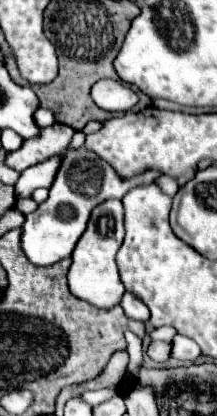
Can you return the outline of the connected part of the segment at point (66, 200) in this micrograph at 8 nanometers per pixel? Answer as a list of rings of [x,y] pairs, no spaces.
[[[86,148],[68,150],[62,158],[60,170],[54,178],[54,184],[50,188],[50,196],[46,202],[42,202],[36,212],[26,216],[26,222],[22,224],[22,252],[26,258],[36,266],[52,266],[60,262],[62,258],[68,258],[80,240],[80,236],[86,230],[90,212],[110,200],[110,198],[124,198],[134,186],[150,184],[158,178],[156,172],[146,172],[140,176],[134,176],[130,180],[122,180],[116,176],[116,172],[94,152],[88,152]]]

